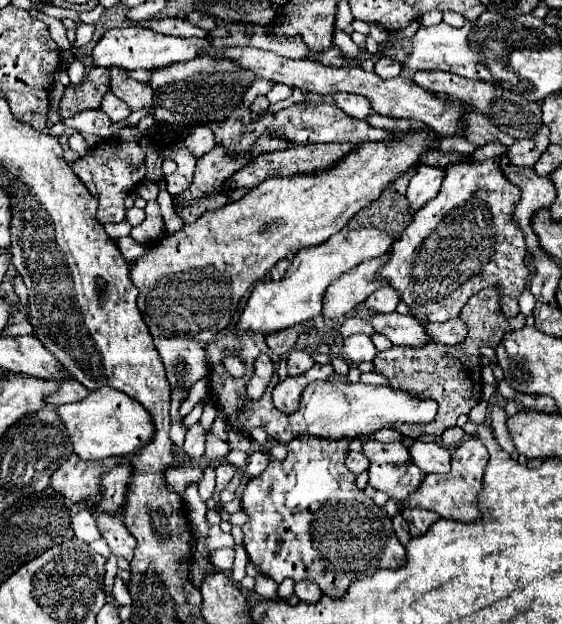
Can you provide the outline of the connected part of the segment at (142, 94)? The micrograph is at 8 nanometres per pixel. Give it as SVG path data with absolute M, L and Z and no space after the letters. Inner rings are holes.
M116 71L116 83L112 83L112 93L118 99L124 99L132 111L152 109L152 87L148 83L134 81L126 71Z

